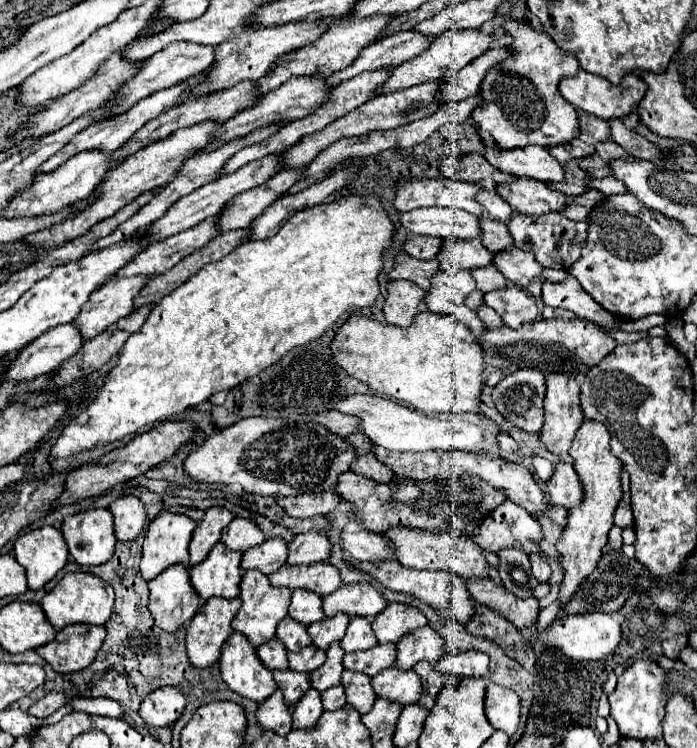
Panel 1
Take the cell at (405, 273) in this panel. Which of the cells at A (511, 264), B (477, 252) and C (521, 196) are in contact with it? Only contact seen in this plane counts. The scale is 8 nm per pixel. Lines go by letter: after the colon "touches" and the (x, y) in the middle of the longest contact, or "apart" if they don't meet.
A: apart
B: touches (439, 262)
C: apart

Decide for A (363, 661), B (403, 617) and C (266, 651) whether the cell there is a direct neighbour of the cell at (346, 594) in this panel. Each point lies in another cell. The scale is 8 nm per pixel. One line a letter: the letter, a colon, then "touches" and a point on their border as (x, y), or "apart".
A: apart
B: touches (379, 612)
C: apart

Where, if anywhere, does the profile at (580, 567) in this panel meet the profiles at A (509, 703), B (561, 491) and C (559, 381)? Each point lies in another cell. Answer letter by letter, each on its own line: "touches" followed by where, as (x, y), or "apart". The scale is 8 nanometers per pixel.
A: apart
B: touches (581, 485)
C: touches (571, 442)

